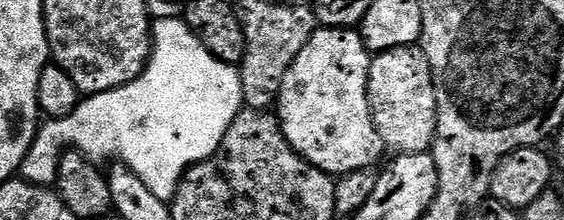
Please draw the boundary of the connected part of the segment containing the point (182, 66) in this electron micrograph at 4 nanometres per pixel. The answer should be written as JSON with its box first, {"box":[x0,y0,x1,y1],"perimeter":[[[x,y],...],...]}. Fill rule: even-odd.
{"box":[18,18,244,203],"perimeter":[[[158,18],[151,23],[151,27],[152,55],[148,57],[143,74],[122,88],[85,97],[76,105],[74,112],[70,112],[70,116],[47,119],[37,129],[20,165],[18,174],[23,181],[51,187],[56,180],[61,154],[66,150],[77,150],[97,164],[119,160],[133,170],[138,180],[142,180],[142,184],[146,184],[146,188],[150,188],[158,200],[171,203],[188,169],[205,162],[219,148],[230,124],[244,106],[239,69],[213,56],[180,18]]]}

